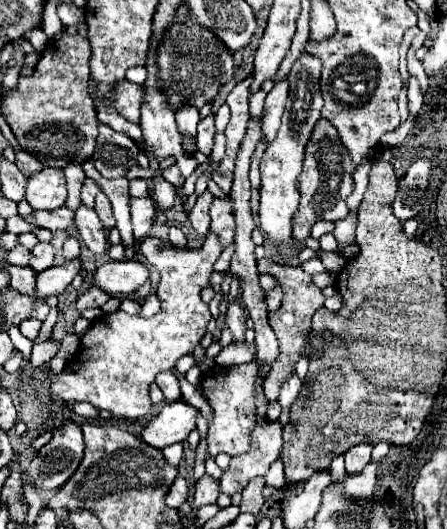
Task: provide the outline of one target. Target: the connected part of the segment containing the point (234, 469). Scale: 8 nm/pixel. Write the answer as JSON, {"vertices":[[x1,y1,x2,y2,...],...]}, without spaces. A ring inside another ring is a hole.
{"vertices":[[266,420,262,426,256,424,252,436,250,436,250,450,246,454,234,456,228,470,224,472,220,480,220,490,226,494,234,494,242,490,252,478,266,476,270,464,280,458,282,446,278,446,280,440,280,422,278,420]]}

